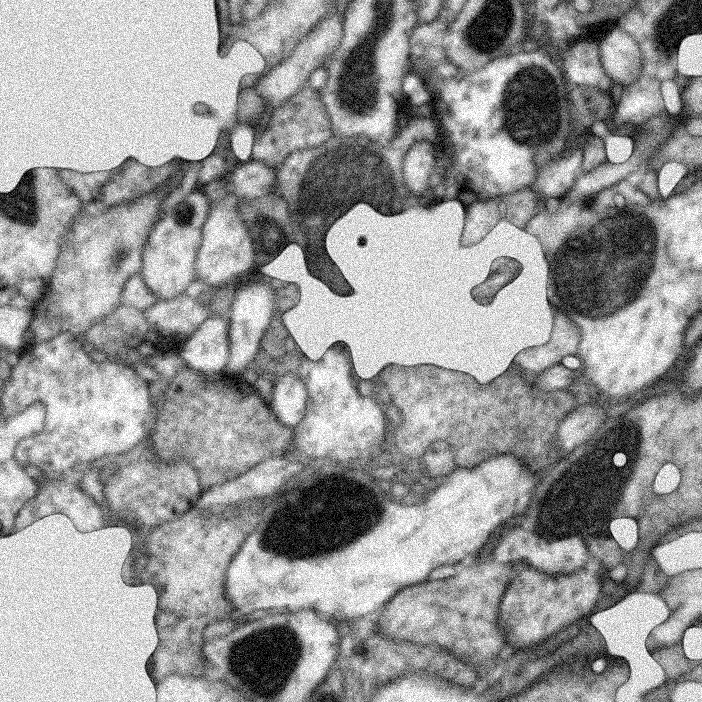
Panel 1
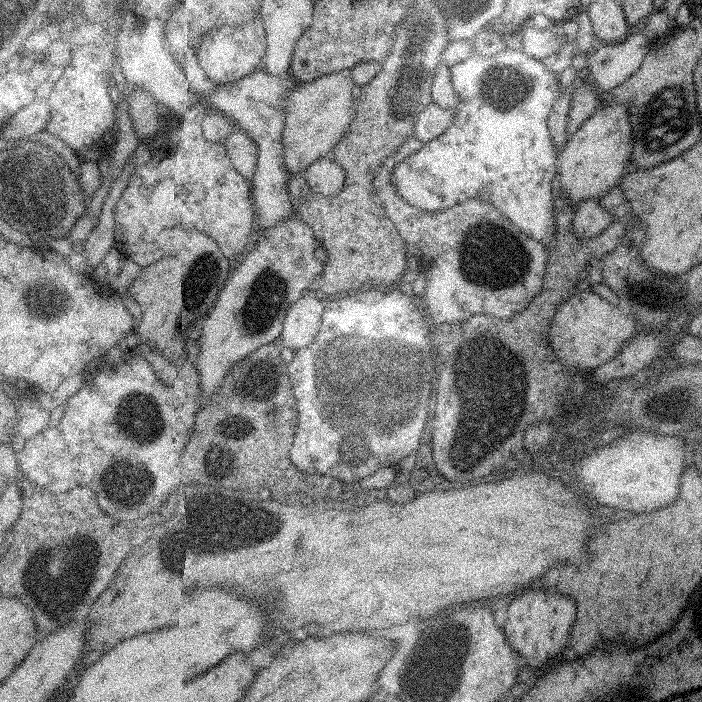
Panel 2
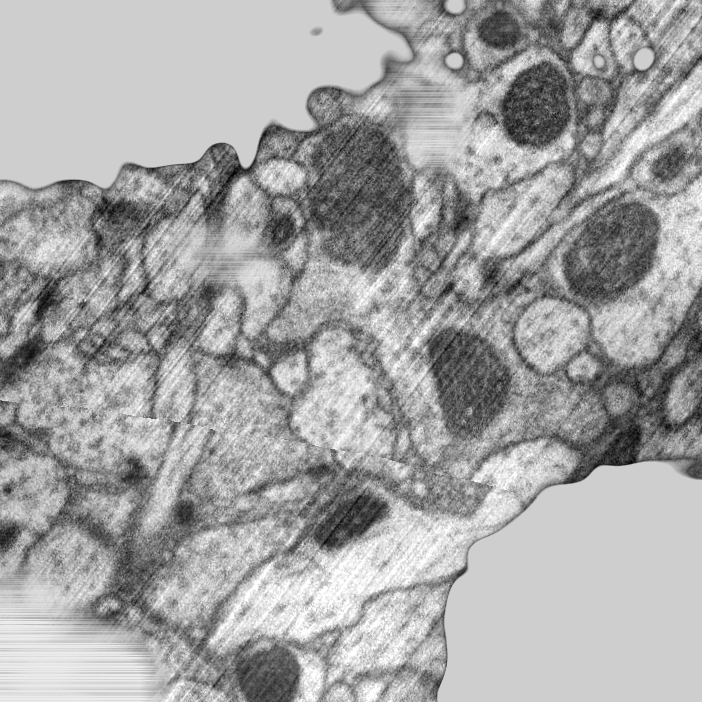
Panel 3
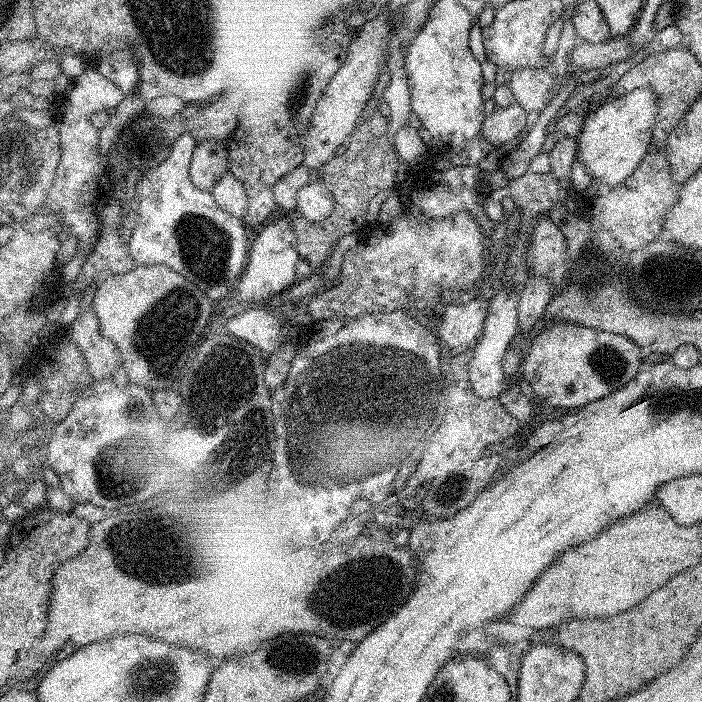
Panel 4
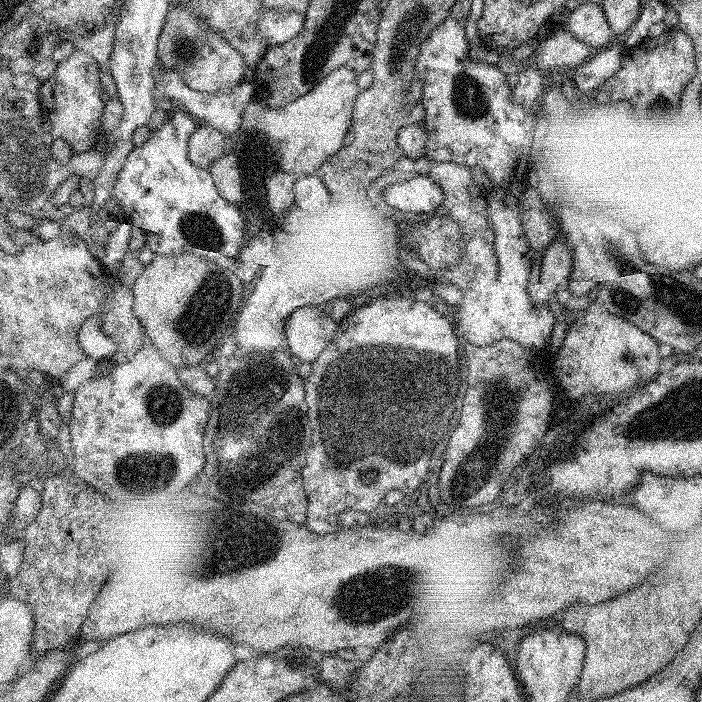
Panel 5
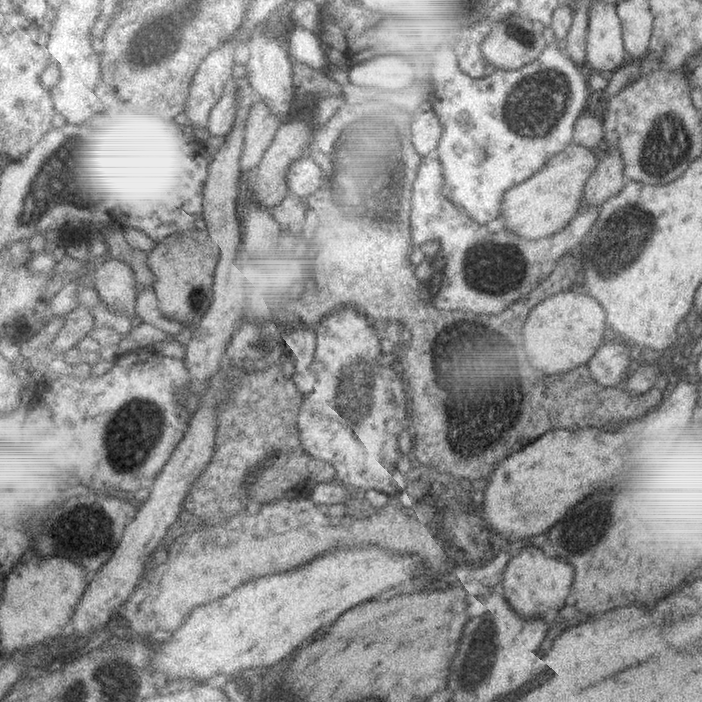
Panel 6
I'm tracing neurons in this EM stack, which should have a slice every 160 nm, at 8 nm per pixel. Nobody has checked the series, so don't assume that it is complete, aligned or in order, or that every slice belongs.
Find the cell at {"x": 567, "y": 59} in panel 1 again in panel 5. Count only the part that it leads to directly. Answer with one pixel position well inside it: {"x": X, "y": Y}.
{"x": 588, "y": 23}

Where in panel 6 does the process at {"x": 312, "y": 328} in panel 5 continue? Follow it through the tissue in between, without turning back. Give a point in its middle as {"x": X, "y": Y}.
{"x": 300, "y": 348}

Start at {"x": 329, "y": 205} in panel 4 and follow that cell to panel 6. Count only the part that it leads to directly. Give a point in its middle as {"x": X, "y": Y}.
{"x": 305, "y": 179}

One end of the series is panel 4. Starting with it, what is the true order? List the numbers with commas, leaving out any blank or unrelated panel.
4, 5, 2, 6, 3, 1

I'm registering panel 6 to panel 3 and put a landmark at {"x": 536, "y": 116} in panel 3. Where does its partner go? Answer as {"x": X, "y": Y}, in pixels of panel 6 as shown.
{"x": 542, "y": 111}

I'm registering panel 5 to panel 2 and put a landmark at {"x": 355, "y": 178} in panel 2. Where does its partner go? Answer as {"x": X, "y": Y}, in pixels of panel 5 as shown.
{"x": 340, "y": 192}

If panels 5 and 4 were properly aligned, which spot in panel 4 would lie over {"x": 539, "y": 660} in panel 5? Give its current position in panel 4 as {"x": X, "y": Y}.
{"x": 538, "y": 654}

